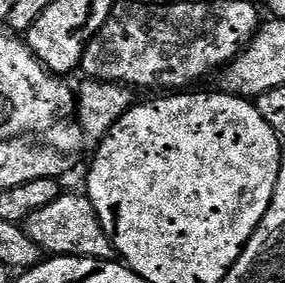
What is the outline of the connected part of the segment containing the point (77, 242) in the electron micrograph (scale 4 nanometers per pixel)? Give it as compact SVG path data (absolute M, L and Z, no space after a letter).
M63 193L55 201L51 201L51 205L43 205L43 209L28 215L23 221L23 226L25 232L37 243L42 252L50 256L80 255L82 259L107 260L114 258L113 242L107 237L95 213L95 205L91 205L88 194Z

